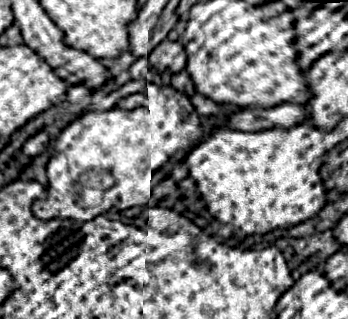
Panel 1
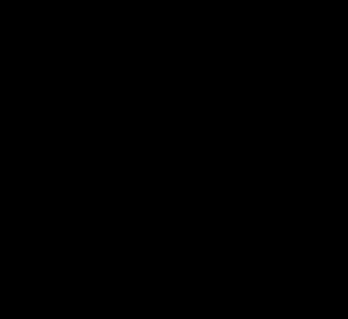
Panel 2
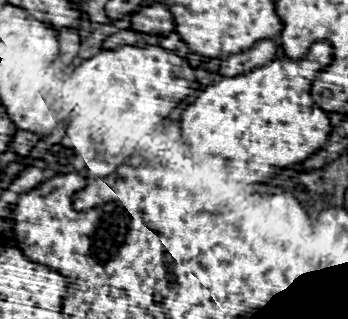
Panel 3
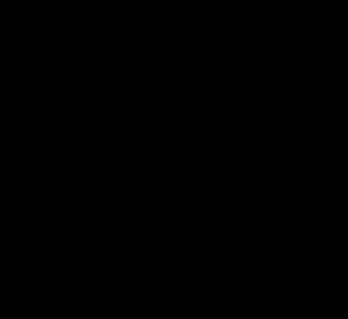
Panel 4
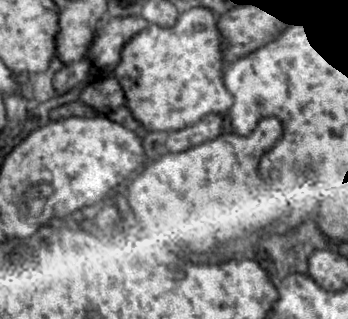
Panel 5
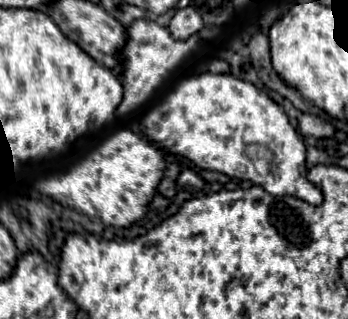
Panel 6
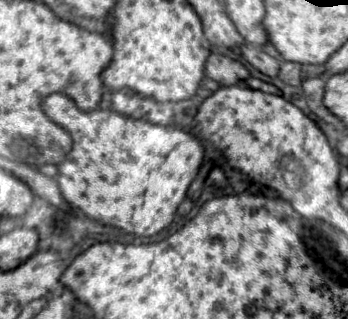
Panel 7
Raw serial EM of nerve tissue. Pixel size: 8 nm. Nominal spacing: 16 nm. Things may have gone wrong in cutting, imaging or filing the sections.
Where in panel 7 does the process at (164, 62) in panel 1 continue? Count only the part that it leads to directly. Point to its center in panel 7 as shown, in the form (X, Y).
(223, 70)

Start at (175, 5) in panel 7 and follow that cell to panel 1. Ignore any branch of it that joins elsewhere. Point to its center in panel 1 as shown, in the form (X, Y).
(235, 50)

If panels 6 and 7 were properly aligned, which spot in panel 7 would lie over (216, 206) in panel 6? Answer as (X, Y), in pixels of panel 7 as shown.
(234, 210)

